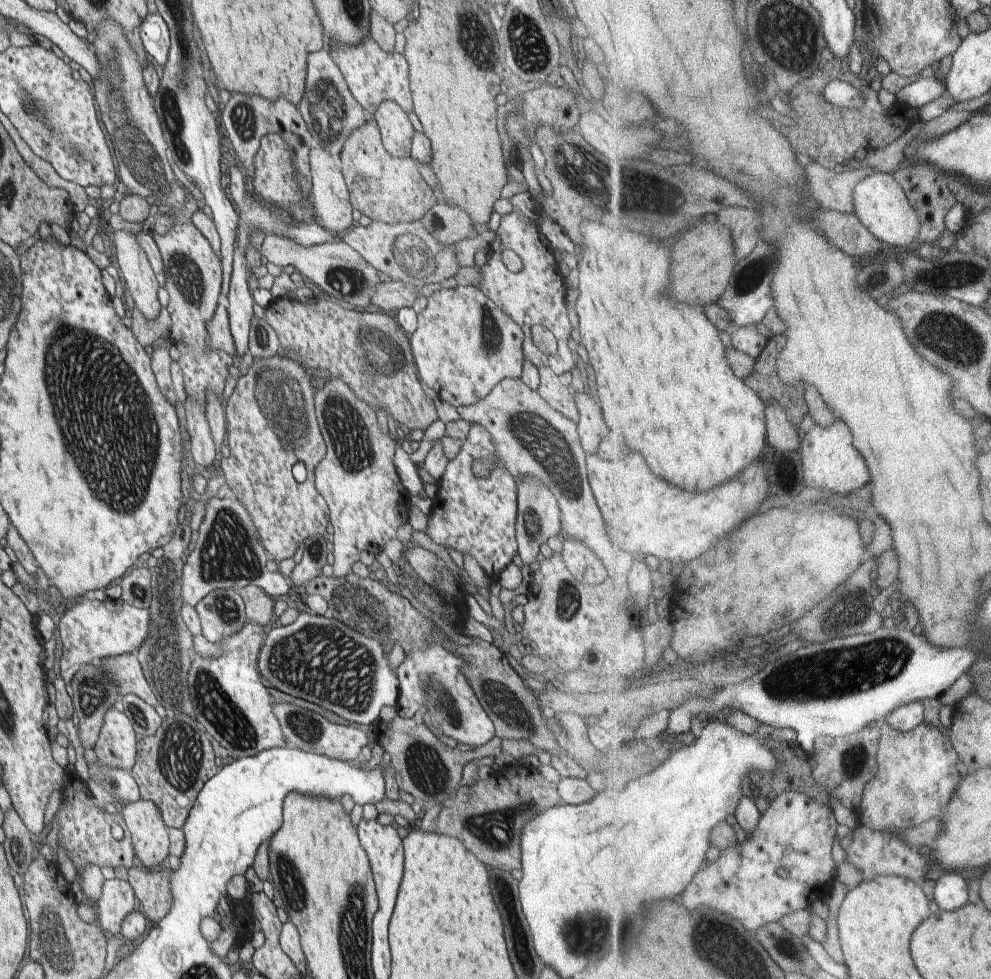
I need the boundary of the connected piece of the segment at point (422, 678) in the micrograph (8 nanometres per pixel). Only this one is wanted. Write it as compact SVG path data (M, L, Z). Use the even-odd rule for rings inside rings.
M426 641L421 642L420 648L412 650L396 668L400 680L396 706L398 716L424 722L428 730L436 730L436 735L444 734L474 749L488 744L495 737L495 726L462 674L466 662L446 648L434 643L427 644Z

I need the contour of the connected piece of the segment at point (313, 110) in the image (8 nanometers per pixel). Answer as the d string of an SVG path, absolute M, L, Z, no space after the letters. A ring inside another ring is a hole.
M328 46L308 54L304 96L297 106L298 112L309 124L314 143L324 145L336 159L341 154L346 139L368 119L366 111L353 97L344 75L332 60Z

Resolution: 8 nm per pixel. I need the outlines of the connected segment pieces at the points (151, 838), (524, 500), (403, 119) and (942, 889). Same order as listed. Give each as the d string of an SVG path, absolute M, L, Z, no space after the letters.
M139 799L120 809L126 828L131 834L134 854L142 864L158 868L169 855L169 827L155 802Z
M524 476L517 483L517 511L515 524L517 552L523 564L529 566L536 560L540 546L548 538L561 535L561 509L556 496L544 482L532 476Z
M385 100L380 103L372 117L377 122L381 140L388 154L398 158L410 157L416 130L410 123L408 113L396 102Z
M959 871L948 873L938 880L936 901L941 909L955 911L970 904L970 882Z

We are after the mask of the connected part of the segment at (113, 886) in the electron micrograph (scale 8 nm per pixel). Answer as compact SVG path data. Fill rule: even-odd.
M119 878L106 879L102 894L97 900L97 923L108 937L118 936L124 918L136 908L136 893L129 881Z

